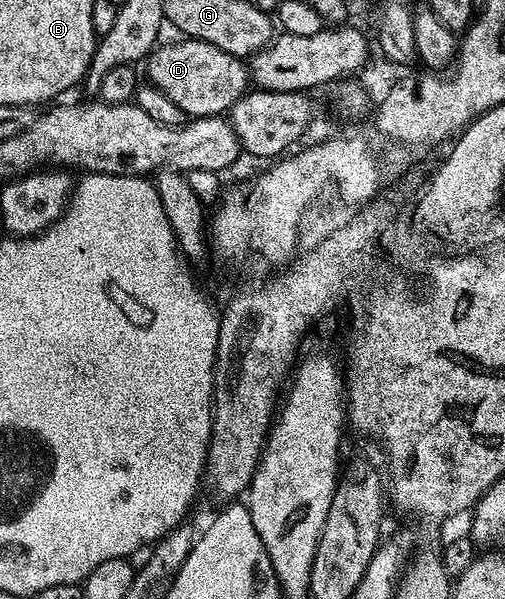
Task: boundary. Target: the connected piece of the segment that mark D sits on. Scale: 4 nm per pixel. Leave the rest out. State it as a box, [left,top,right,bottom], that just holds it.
[148,39,251,118]

